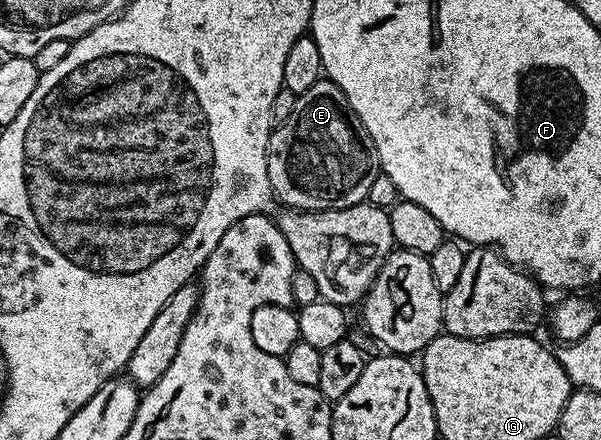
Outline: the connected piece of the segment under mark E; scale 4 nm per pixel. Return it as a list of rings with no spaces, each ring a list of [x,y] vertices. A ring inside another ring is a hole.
[[[321,77],[314,85],[310,85],[310,89],[306,89],[306,93],[296,97],[290,117],[286,117],[286,121],[273,130],[268,142],[268,172],[272,194],[285,208],[329,211],[365,202],[368,190],[381,170],[374,141],[354,113],[350,101],[346,101],[346,93],[342,93],[342,89],[338,89],[338,85],[327,77]]]

